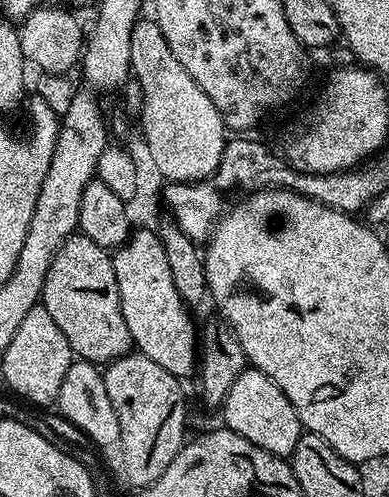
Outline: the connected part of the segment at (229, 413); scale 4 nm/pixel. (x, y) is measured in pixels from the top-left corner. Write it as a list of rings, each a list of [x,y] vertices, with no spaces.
[[[246,368],[239,380],[231,384],[231,392],[227,392],[227,400],[223,407],[224,425],[228,429],[239,432],[243,440],[251,440],[251,444],[259,444],[272,454],[288,459],[292,455],[295,444],[299,444],[303,427],[295,408],[291,408],[291,400],[283,396],[283,392],[263,372]]]

